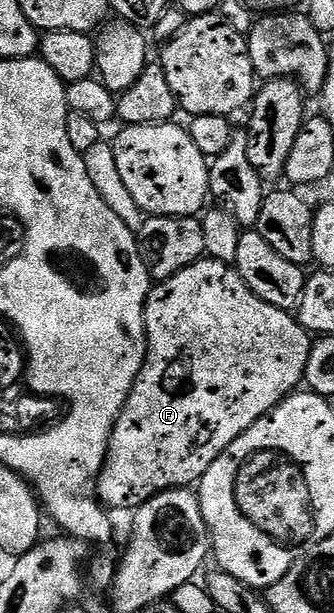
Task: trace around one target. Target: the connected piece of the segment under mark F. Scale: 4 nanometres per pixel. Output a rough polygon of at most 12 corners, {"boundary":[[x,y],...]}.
{"boundary":[[226,261],[158,282],[99,473],[194,486],[304,384],[313,344]]}

